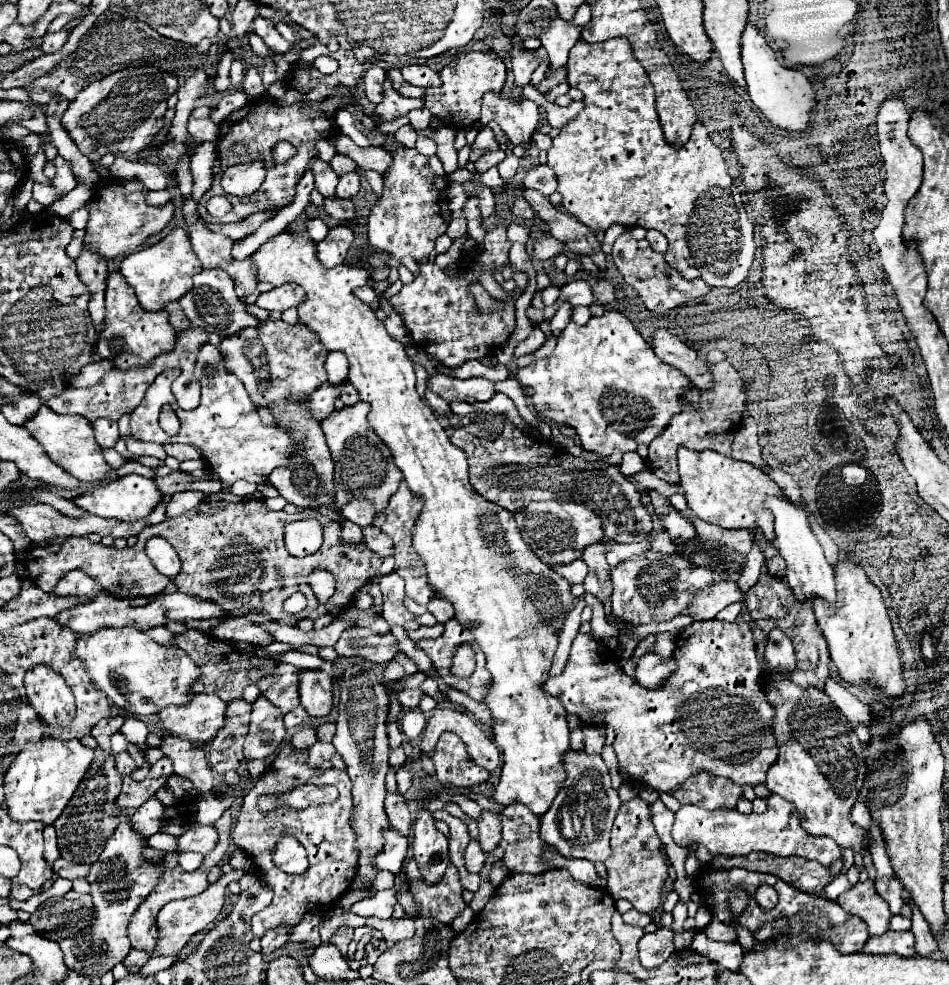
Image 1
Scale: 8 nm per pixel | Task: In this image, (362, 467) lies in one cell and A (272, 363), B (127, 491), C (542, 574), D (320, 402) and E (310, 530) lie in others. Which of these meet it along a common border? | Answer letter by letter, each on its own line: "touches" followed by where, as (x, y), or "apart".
A: touches (333, 463)
B: apart
C: touches (381, 438)
D: touches (327, 415)
E: apart

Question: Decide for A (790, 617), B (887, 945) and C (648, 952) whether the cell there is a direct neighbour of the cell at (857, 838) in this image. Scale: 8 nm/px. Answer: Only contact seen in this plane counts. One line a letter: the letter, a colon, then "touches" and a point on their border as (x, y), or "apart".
A: touches (795, 661)
B: apart
C: apart

